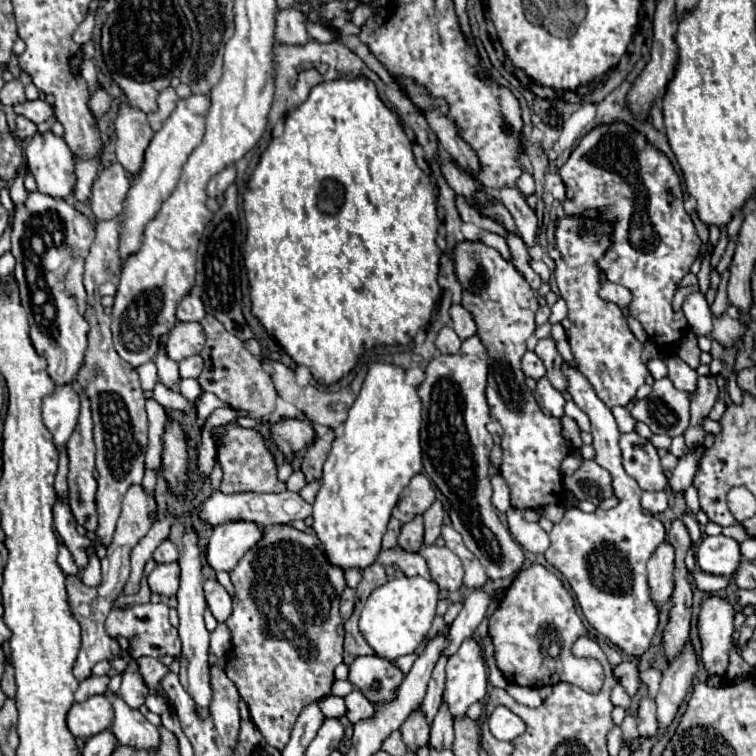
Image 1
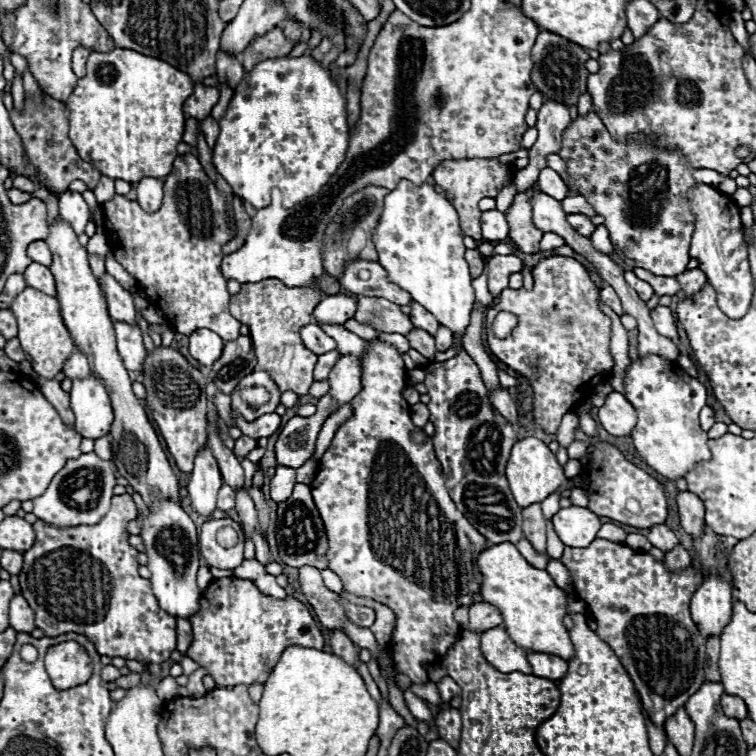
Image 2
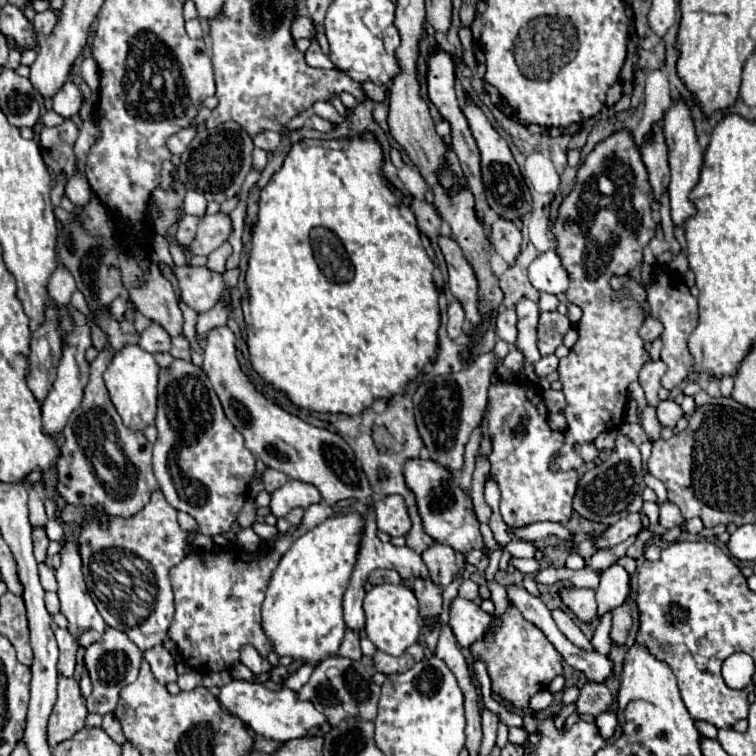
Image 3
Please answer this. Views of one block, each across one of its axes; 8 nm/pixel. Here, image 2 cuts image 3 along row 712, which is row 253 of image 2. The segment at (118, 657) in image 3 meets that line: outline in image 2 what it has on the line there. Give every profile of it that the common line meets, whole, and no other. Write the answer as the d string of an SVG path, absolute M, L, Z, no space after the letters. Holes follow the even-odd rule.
M96 232L96 234L90 238L86 250L88 250L90 254L100 254L102 258L106 258L106 254L110 252L110 246L108 246L108 240L106 240L106 234Z

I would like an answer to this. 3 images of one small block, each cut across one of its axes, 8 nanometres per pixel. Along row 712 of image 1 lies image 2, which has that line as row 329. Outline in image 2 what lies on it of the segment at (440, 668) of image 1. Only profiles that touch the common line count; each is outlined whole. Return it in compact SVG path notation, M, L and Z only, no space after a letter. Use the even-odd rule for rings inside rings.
M410 300L410 320L412 320L412 324L416 326L416 328L422 328L422 330L426 330L426 332L430 332L430 334L434 334L436 332L436 328L440 326L438 324L438 320L430 314L430 312L426 312L426 308L422 308L418 302L414 302L414 300Z

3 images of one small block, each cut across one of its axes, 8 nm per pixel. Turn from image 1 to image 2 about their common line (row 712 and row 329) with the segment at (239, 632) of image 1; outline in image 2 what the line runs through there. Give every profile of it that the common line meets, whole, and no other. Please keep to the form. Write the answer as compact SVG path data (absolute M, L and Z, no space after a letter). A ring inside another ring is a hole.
M276 278L244 282L240 292L230 296L230 314L242 324L250 326L250 338L258 358L256 368L268 370L282 392L292 390L298 396L304 396L314 382L312 372L318 356L302 344L298 328L302 328L302 324L314 322L312 312L320 300L322 296L316 286L286 286Z

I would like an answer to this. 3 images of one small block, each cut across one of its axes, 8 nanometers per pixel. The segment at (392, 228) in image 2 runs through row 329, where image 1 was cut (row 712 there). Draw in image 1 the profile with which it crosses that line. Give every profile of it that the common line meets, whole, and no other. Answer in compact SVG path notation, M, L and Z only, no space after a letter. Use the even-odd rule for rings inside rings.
M464 640L446 664L446 688L442 702L448 704L452 718L464 718L470 704L486 696L486 664L482 648L476 640Z

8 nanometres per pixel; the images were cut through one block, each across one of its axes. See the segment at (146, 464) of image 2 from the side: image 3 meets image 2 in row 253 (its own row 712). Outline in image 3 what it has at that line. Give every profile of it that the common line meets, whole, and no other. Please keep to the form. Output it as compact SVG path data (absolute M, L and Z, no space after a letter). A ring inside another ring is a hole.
M58 678L58 700L48 720L48 744L54 748L86 726L86 700L72 678Z

